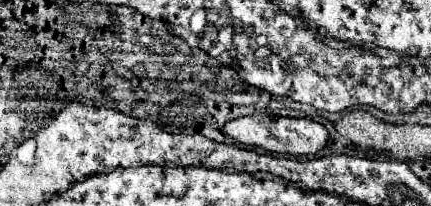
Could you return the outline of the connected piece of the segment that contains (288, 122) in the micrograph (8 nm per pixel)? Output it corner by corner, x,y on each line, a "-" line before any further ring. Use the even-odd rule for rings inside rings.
253,114
253,116
231,120
225,124
223,132
245,146
259,146
267,152
291,154
291,156
317,154
327,144
327,136
329,136
329,132
323,124
313,122
309,118
275,118
275,116
267,116
267,114

